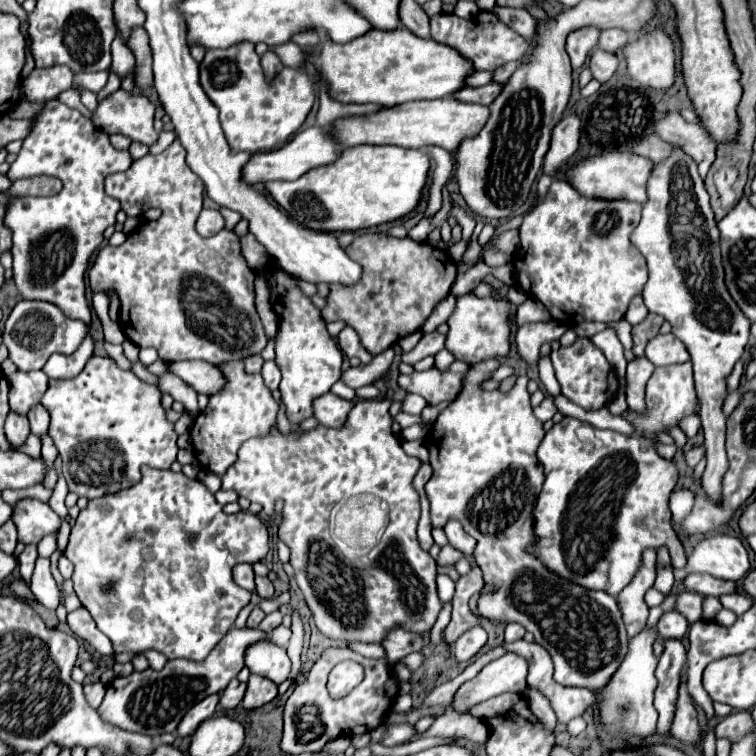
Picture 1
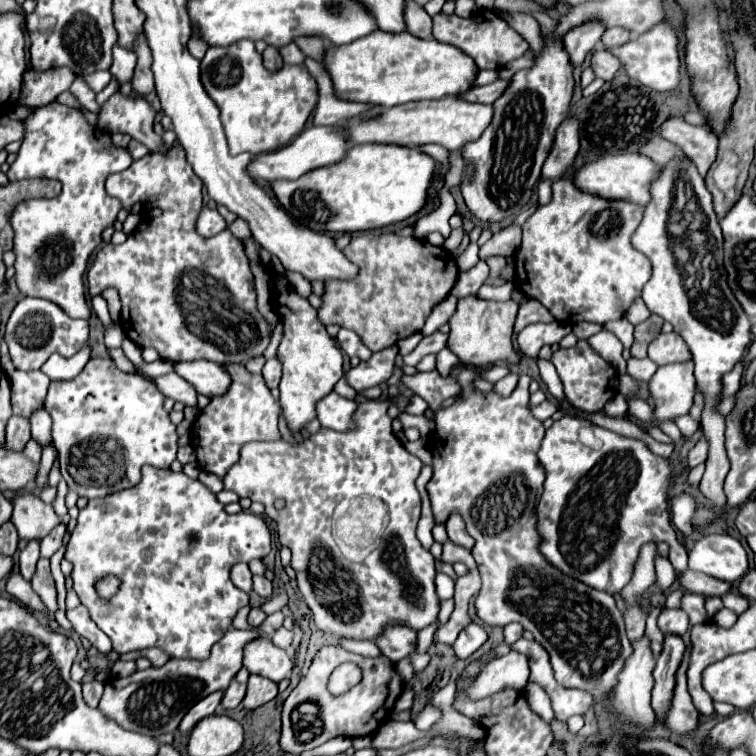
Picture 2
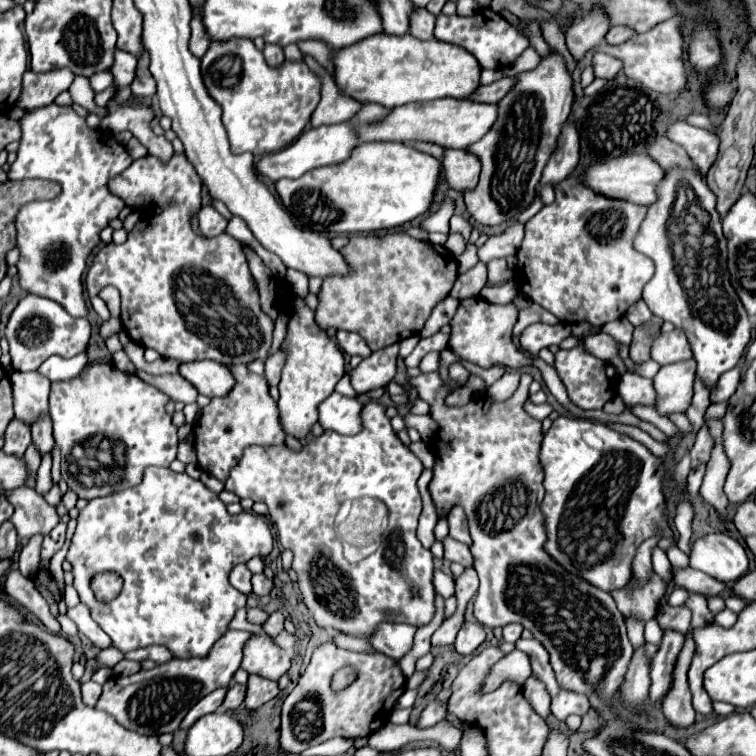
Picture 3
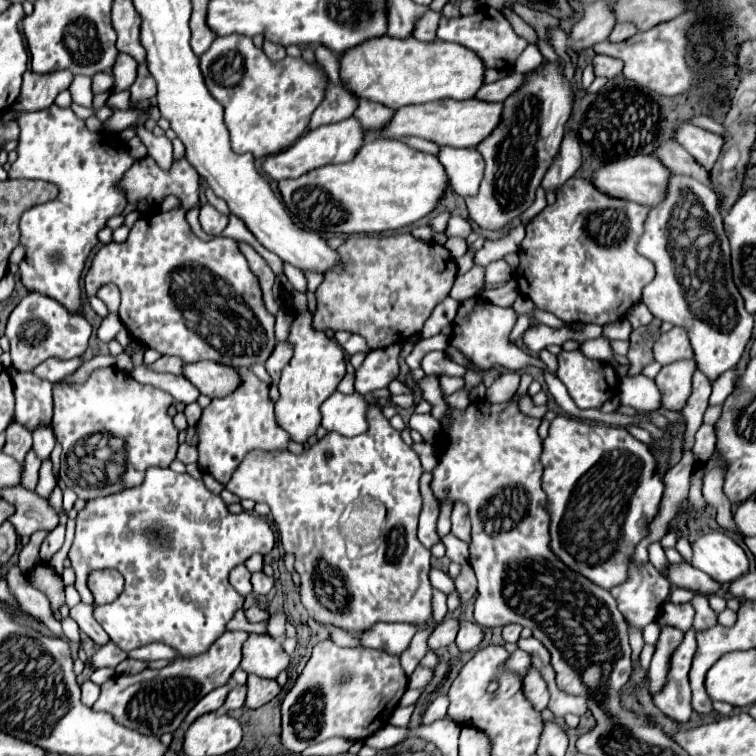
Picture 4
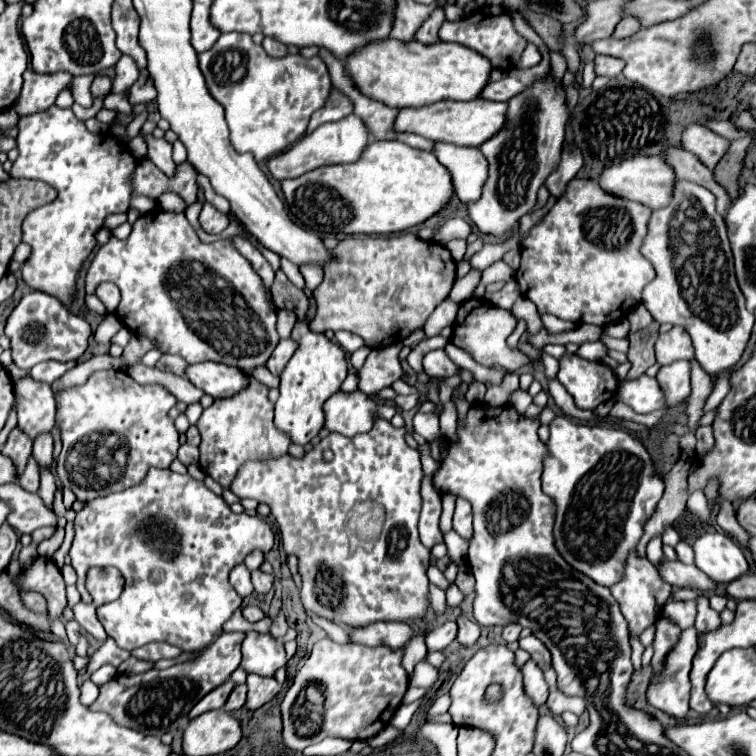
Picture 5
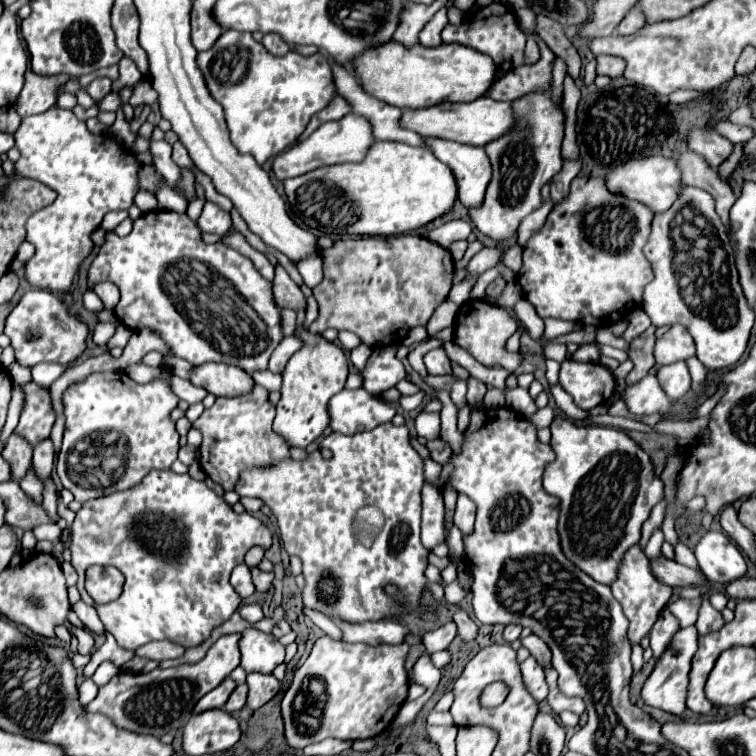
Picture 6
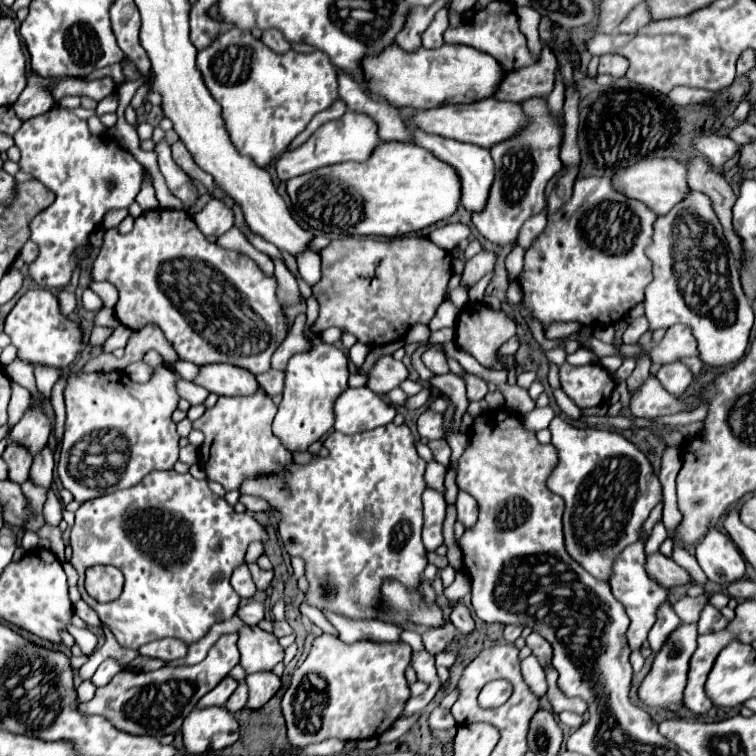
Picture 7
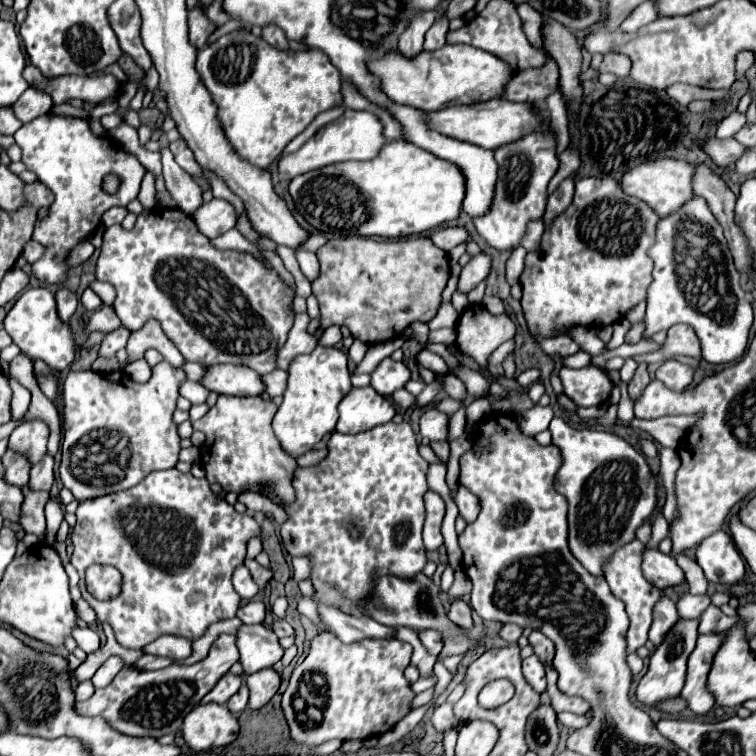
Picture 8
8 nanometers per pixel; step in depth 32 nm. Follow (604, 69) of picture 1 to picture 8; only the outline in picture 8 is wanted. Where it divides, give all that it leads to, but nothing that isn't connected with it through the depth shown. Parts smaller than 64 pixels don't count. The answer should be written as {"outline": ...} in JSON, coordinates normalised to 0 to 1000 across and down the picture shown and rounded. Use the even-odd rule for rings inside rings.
{"outline":[[[807,69],[807,71],[799,74],[799,79],[796,79],[796,85],[794,85],[791,93],[794,95],[807,95],[807,98],[812,98],[817,103],[828,103],[831,95],[833,95],[833,79],[825,71]]]}

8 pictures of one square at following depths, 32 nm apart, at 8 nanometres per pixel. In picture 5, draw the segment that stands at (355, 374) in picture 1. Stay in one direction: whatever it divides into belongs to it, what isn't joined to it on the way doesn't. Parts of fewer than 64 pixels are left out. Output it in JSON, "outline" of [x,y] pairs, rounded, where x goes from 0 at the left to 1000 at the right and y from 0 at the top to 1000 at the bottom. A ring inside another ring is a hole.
{"outline":[[[532,455],[492,463],[481,484],[474,489],[474,516],[492,524],[500,516],[513,513],[521,503],[529,503],[532,500],[532,487],[526,476],[529,463]]]}

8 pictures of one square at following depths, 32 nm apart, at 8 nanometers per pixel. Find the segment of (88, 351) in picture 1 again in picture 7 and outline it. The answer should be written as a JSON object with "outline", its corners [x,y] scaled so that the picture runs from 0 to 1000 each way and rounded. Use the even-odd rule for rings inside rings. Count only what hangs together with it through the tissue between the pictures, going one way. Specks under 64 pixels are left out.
{"outline":[[[50,481],[45,484],[45,500],[48,500],[48,511],[58,524],[66,524],[69,511],[74,508],[74,503],[79,500],[82,487],[71,487],[71,484],[61,484],[61,481]]]}

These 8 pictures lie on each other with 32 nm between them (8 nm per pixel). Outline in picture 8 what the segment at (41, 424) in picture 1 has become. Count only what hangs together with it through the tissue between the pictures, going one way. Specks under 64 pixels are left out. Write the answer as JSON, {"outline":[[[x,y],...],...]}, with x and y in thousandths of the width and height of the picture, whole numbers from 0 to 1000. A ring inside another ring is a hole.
{"outline":[[[66,601],[58,603],[58,608],[53,614],[45,614],[40,622],[40,643],[45,648],[66,648],[69,638],[71,638],[71,606]]]}

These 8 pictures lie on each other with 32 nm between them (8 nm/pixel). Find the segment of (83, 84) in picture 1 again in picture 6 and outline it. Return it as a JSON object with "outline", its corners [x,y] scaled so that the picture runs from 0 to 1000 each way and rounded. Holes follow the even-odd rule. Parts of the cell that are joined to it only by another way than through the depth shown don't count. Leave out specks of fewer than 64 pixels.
{"outline":[[[127,103],[119,114],[116,114],[116,124],[124,132],[135,132],[140,124],[146,124],[148,119],[148,106],[146,103]]]}

